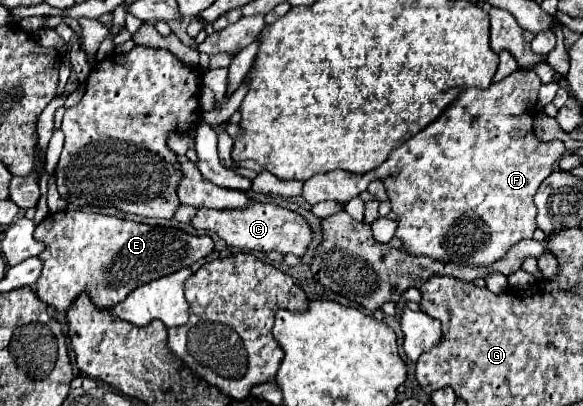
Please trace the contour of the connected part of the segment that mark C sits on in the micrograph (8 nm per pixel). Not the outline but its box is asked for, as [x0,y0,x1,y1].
[191,204,313,256]

